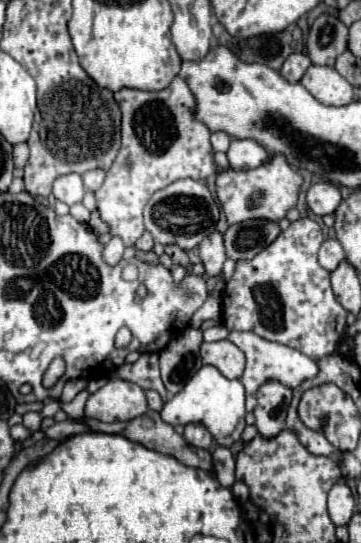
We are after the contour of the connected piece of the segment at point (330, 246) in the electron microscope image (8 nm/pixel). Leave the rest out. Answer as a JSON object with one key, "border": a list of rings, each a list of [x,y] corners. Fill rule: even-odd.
{"border":[[[325,239],[319,249],[319,263],[327,271],[333,271],[343,259],[345,259],[345,251],[343,251],[341,243],[337,239]]]}

